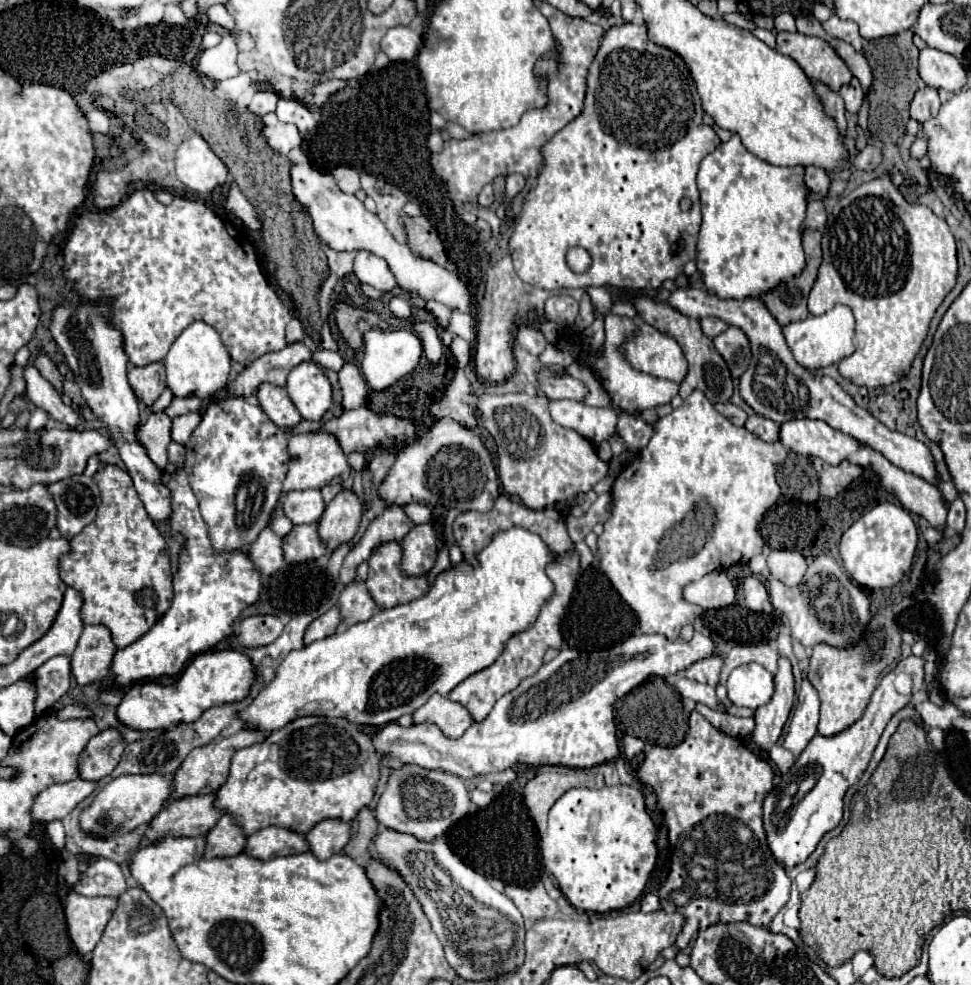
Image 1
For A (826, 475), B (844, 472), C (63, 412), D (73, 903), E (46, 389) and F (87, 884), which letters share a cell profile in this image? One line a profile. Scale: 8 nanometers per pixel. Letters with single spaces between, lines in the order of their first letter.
A B
C E
D
F

